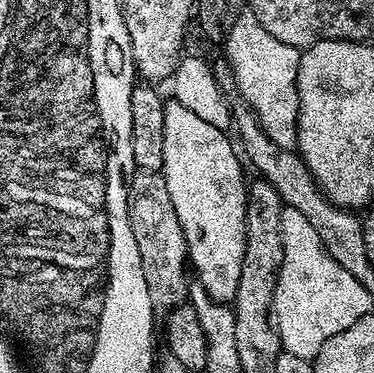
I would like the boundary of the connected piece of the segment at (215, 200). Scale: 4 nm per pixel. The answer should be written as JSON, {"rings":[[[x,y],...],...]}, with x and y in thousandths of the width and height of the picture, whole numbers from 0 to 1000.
{"rings":[[[465,263],[452,265],[441,276],[433,316],[433,458],[444,477],[444,509],[455,509],[455,542],[465,542],[465,574],[476,574],[487,627],[497,638],[511,727],[513,718],[524,727],[521,759],[535,761],[572,810],[618,818],[631,802],[647,735],[647,681],[658,681],[663,509],[652,483],[655,442],[588,338],[545,311],[519,306],[519,295],[487,284]]]}

